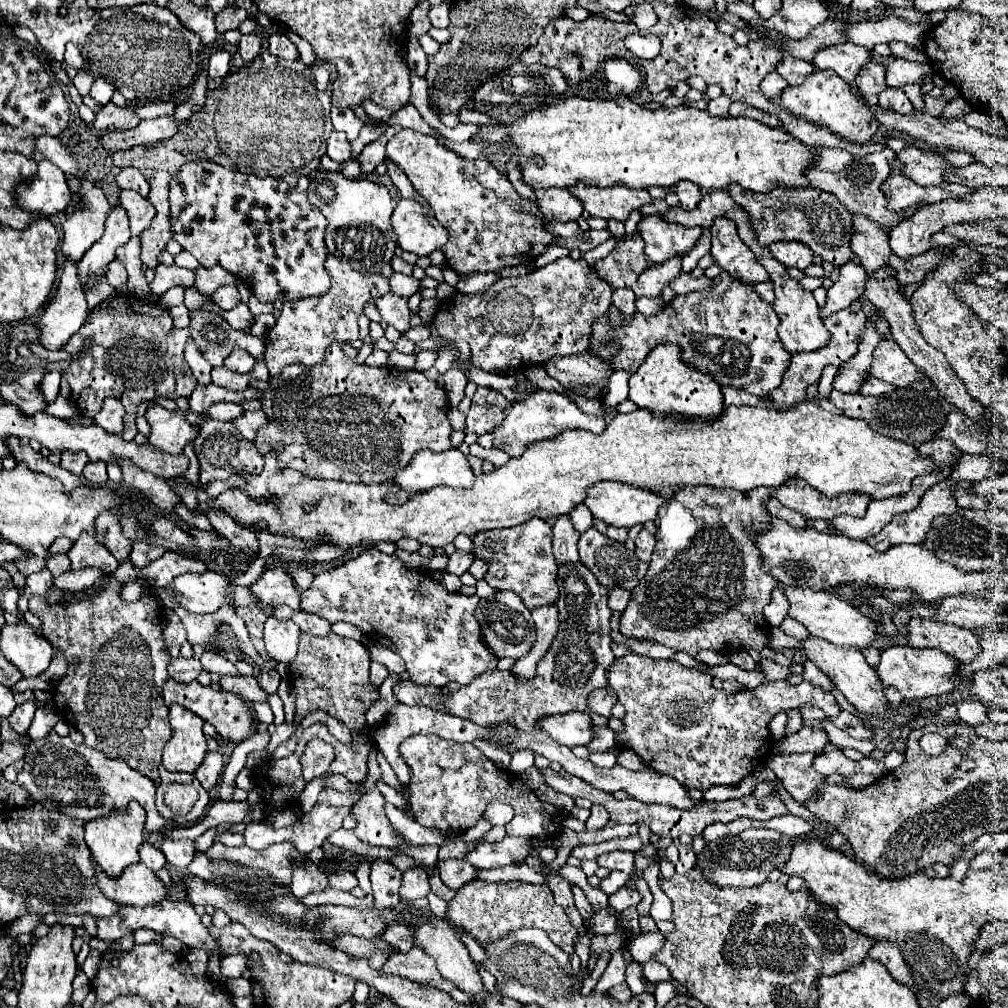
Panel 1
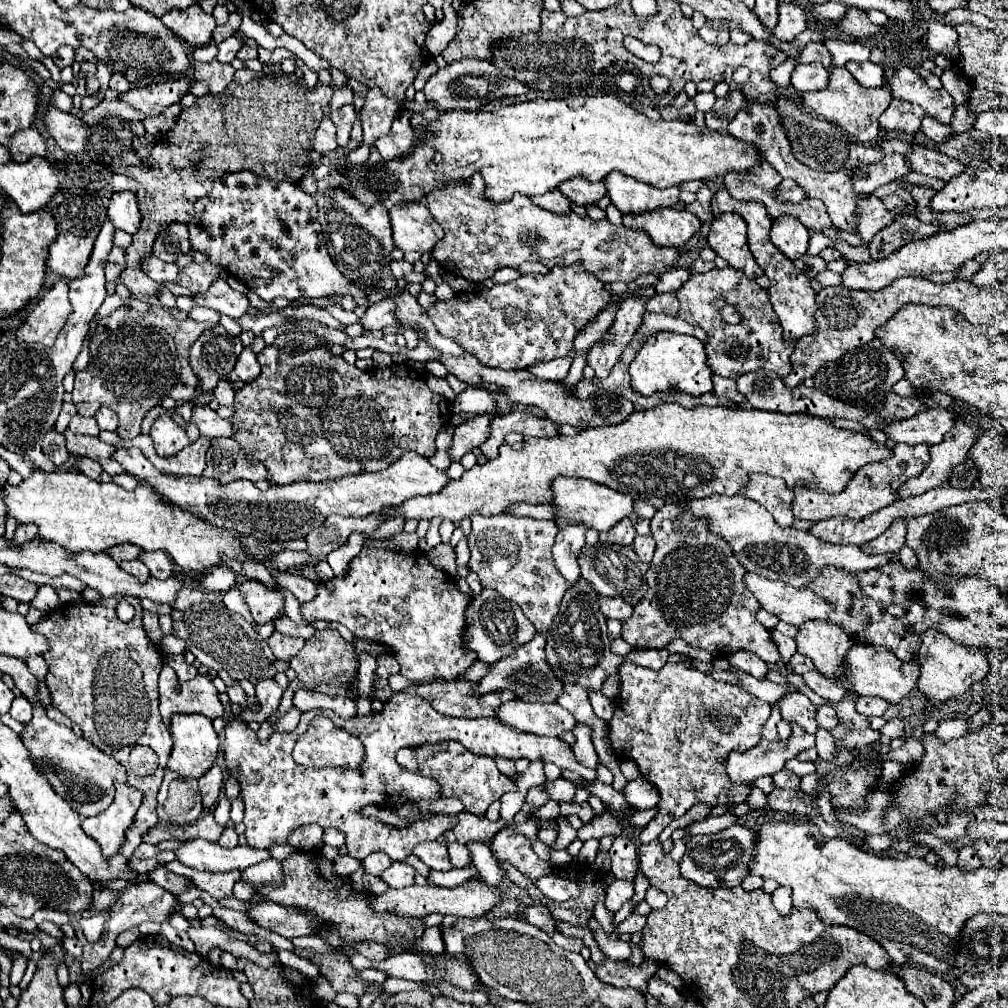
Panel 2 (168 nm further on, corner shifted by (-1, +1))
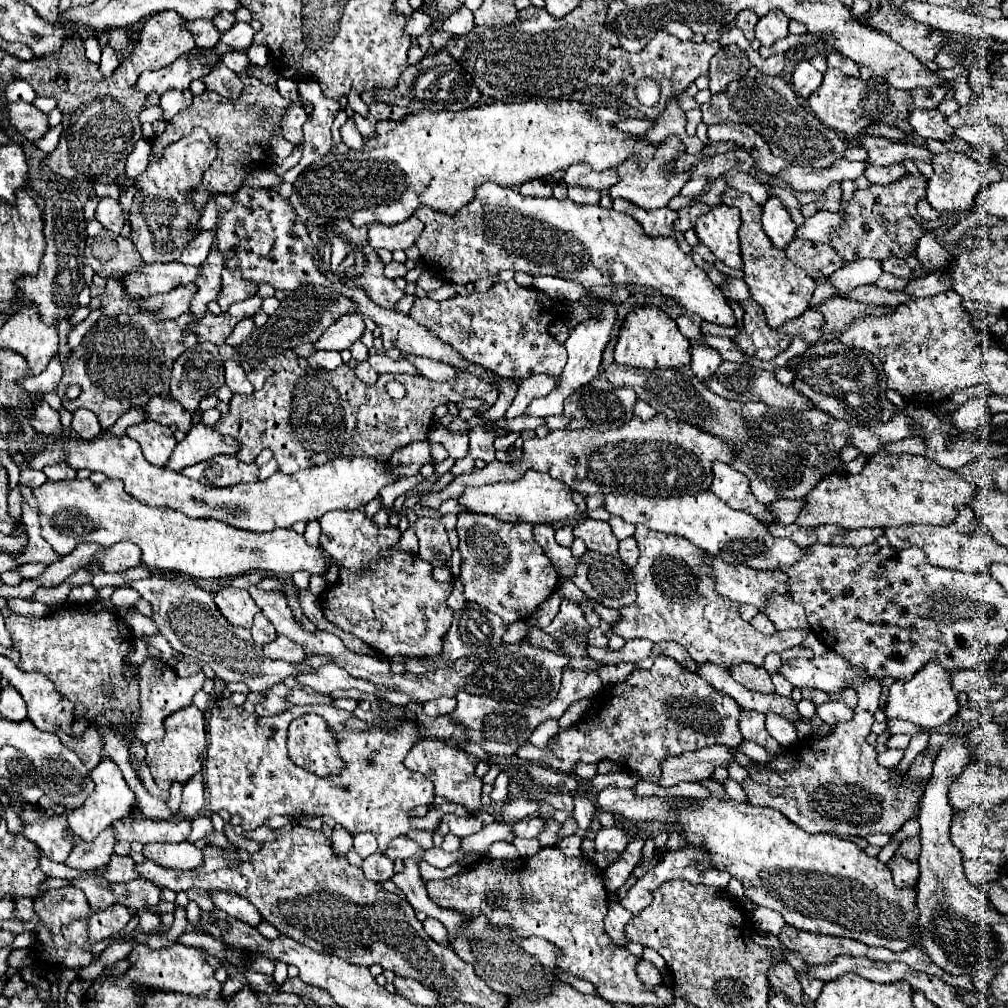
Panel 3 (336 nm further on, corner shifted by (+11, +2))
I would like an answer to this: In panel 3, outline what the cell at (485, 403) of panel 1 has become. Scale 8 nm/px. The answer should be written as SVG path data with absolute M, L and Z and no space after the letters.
M429 440L411 442L409 446L395 450L395 454L391 456L391 462L403 462L403 474L407 474L407 476L419 474L423 464L427 464L427 462L433 464L433 456L431 456L429 446L431 446Z

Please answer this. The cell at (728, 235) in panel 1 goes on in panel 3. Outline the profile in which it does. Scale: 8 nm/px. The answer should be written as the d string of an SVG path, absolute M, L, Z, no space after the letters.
M727 204L713 206L707 214L697 218L695 232L717 260L721 260L729 268L743 268L741 254L739 254L739 232L741 220L739 210Z

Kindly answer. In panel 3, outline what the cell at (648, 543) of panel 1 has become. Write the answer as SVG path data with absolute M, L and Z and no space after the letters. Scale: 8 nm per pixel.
M631 536L631 538L625 538L619 542L619 556L621 560L633 568L637 564L637 558L639 558L639 548L637 548L637 540Z

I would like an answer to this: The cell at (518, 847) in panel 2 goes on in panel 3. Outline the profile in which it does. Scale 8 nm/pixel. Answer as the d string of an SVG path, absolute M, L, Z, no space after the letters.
M527 818L527 820L519 820L519 822L513 822L511 824L511 830L515 834L515 838L531 838L531 836L539 836L539 830L543 828L543 822L541 818Z

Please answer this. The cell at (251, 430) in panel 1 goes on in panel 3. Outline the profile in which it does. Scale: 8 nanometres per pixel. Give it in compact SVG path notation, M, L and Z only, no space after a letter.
M155 396L155 398L151 398L151 402L147 406L143 406L143 410L147 412L149 420L161 422L165 426L175 424L185 434L193 428L191 412L183 410L183 406L175 400L161 400L159 396Z

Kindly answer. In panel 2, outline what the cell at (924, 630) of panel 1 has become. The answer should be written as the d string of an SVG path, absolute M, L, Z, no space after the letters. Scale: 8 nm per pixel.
M925 631L921 637L921 653L917 655L919 663L919 679L917 689L927 697L931 707L939 707L959 695L965 695L967 689L981 681L987 675L987 653L985 651L969 651L959 643L953 643L947 635L937 631Z

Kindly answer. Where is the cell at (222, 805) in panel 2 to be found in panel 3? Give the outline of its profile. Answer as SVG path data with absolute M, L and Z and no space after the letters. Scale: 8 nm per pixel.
M195 818L193 820L193 832L189 834L189 842L197 842L197 840L201 840L201 838L205 838L207 834L211 834L213 832L213 824L211 824L211 818Z

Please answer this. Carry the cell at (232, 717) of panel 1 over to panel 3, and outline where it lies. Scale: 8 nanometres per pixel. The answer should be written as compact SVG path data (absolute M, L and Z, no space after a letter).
M147 658L141 668L139 668L139 686L141 686L141 696L139 696L139 702L141 702L141 714L139 714L139 726L135 730L135 738L143 744L151 742L151 740L161 740L163 738L163 720L189 706L193 696L203 688L205 684L205 674L199 672L195 676L187 676L187 678L181 678L173 672L173 668L159 660L159 658Z

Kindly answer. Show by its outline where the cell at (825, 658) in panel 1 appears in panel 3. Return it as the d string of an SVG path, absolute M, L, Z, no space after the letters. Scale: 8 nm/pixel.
M771 596L765 614L775 624L777 630L805 630L805 632L811 630L803 606L795 604L791 598Z

